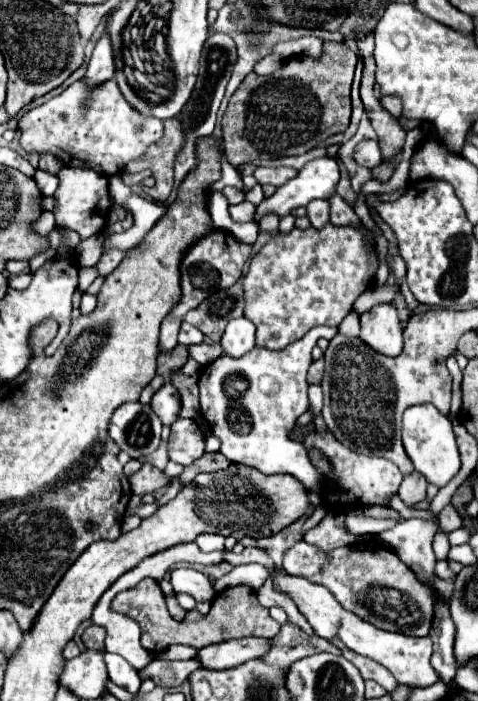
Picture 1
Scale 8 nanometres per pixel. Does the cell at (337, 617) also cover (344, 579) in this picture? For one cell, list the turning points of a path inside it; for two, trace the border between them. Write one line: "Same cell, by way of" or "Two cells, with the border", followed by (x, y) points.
Two cells, with the border (290, 575), (305, 577), (312, 583), (324, 585), (346, 611), (355, 613), (360, 619), (368, 621), (374, 627), (390, 631)

